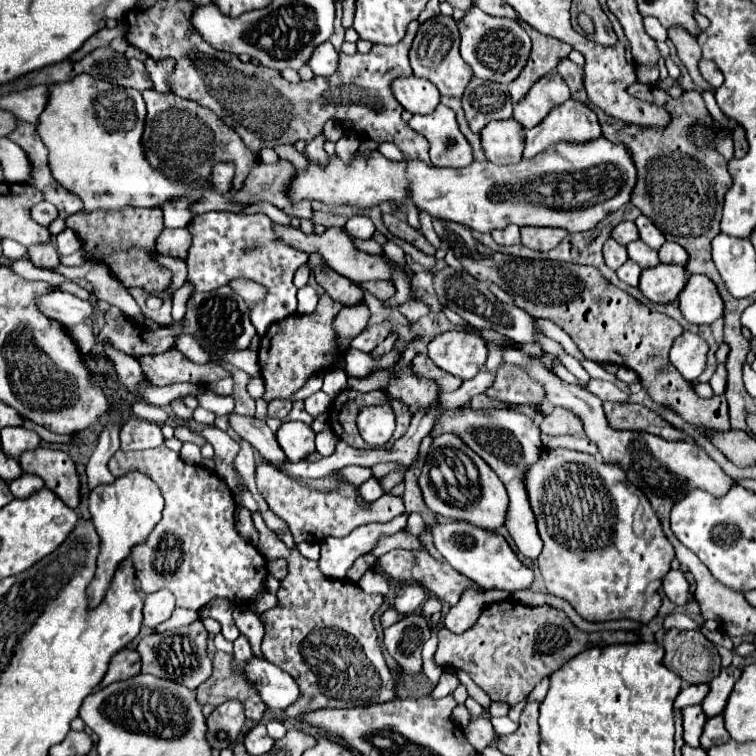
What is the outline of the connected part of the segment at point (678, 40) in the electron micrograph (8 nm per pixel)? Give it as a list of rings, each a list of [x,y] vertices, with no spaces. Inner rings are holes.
[[[680,26],[670,28],[670,30],[668,30],[668,38],[674,42],[674,46],[676,46],[676,50],[678,50],[678,58],[680,58],[682,64],[688,68],[688,72],[690,72],[696,88],[712,90],[712,86],[710,86],[710,84],[700,76],[700,72],[698,72],[698,60],[702,58],[702,54],[700,54],[700,46],[698,46],[696,38],[690,36],[690,34],[688,34],[684,28],[680,28]]]

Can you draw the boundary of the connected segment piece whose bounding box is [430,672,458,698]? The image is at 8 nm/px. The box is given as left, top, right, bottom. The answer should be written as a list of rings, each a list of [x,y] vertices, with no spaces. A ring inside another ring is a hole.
[[[444,672],[444,674],[442,674],[442,678],[440,678],[440,682],[438,682],[438,686],[436,686],[436,688],[434,688],[430,694],[432,694],[434,698],[442,698],[442,696],[452,694],[456,686],[458,686],[458,680],[454,678],[454,674]]]

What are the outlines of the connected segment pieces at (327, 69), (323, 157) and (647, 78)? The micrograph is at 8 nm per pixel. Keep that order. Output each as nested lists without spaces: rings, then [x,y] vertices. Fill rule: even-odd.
[[[324,42],[324,44],[316,46],[316,50],[312,52],[312,56],[308,60],[308,66],[314,72],[314,76],[330,76],[336,72],[338,52],[334,50],[334,46],[330,42]]]
[[[320,134],[320,136],[316,136],[316,138],[312,138],[308,144],[306,144],[306,156],[308,158],[312,158],[312,160],[316,160],[316,162],[320,162],[320,164],[324,164],[326,160],[328,160],[328,154],[324,152],[324,134]]]
[[[636,66],[636,76],[640,82],[646,82],[646,84],[656,84],[658,82],[658,66],[654,68],[644,68],[644,66]]]

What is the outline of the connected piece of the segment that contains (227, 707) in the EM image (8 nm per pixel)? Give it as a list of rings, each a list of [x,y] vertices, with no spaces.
[[[238,700],[224,702],[208,716],[208,742],[212,748],[234,748],[246,724],[244,706]]]

